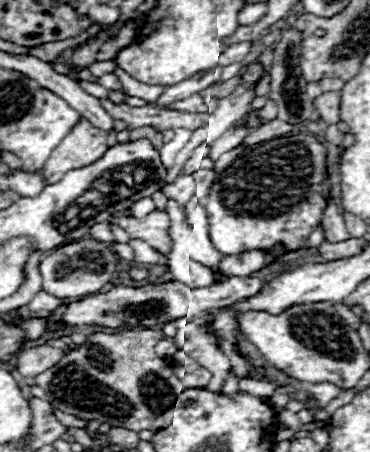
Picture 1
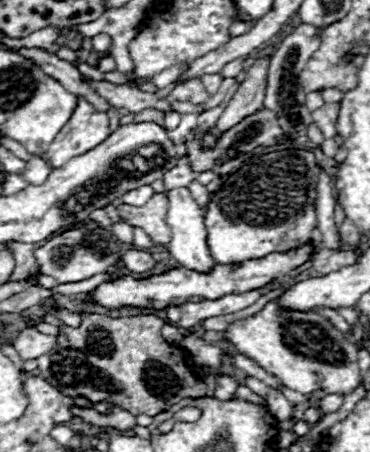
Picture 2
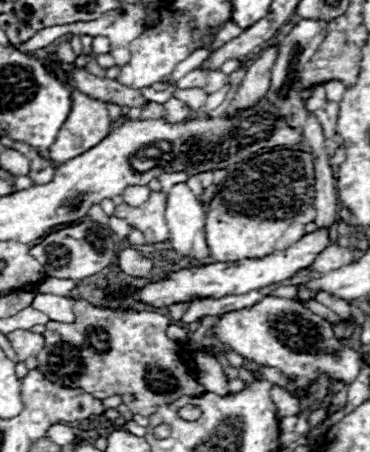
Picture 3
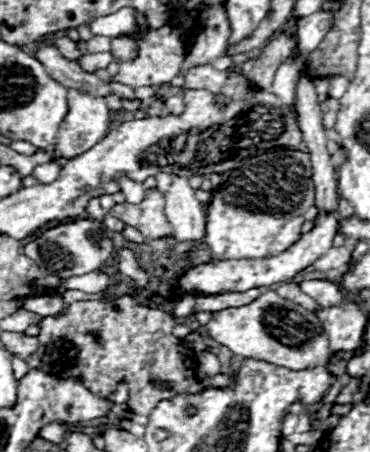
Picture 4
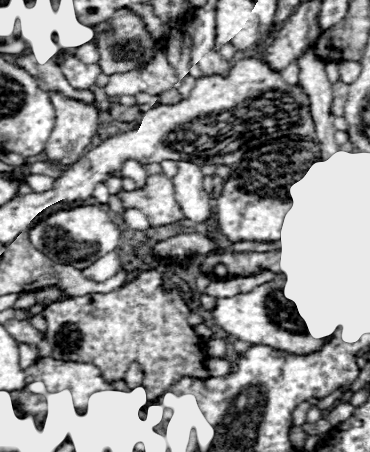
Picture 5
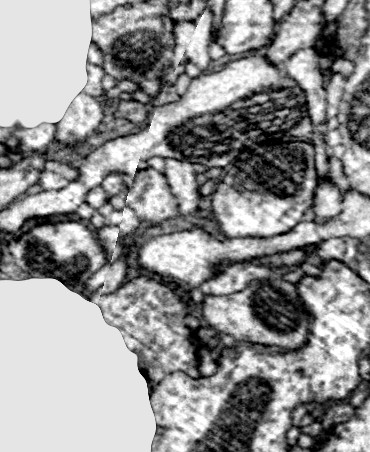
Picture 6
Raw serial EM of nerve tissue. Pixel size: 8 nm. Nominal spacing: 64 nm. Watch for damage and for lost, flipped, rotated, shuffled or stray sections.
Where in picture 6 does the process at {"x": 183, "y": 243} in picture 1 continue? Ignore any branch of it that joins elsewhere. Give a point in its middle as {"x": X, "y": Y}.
{"x": 181, "y": 177}

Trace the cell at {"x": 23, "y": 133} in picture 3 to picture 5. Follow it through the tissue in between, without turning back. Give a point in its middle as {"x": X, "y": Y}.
{"x": 6, "y": 107}

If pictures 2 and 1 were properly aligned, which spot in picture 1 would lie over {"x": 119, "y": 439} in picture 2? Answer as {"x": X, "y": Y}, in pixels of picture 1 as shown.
{"x": 117, "y": 451}

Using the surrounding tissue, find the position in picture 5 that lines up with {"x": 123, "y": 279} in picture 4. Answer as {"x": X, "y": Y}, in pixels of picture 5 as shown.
{"x": 133, "y": 268}

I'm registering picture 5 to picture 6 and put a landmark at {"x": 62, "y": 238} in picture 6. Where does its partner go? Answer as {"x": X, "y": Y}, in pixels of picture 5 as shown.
{"x": 76, "y": 217}

